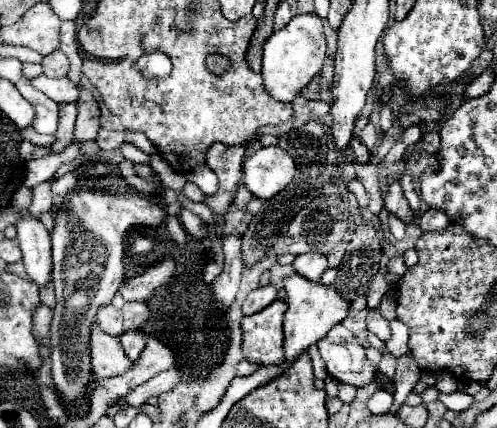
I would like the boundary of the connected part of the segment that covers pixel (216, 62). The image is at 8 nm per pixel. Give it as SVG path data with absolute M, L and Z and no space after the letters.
M209 56L207 66L213 74L221 74L221 72L225 72L225 68L229 68L229 60L225 60L221 56Z

